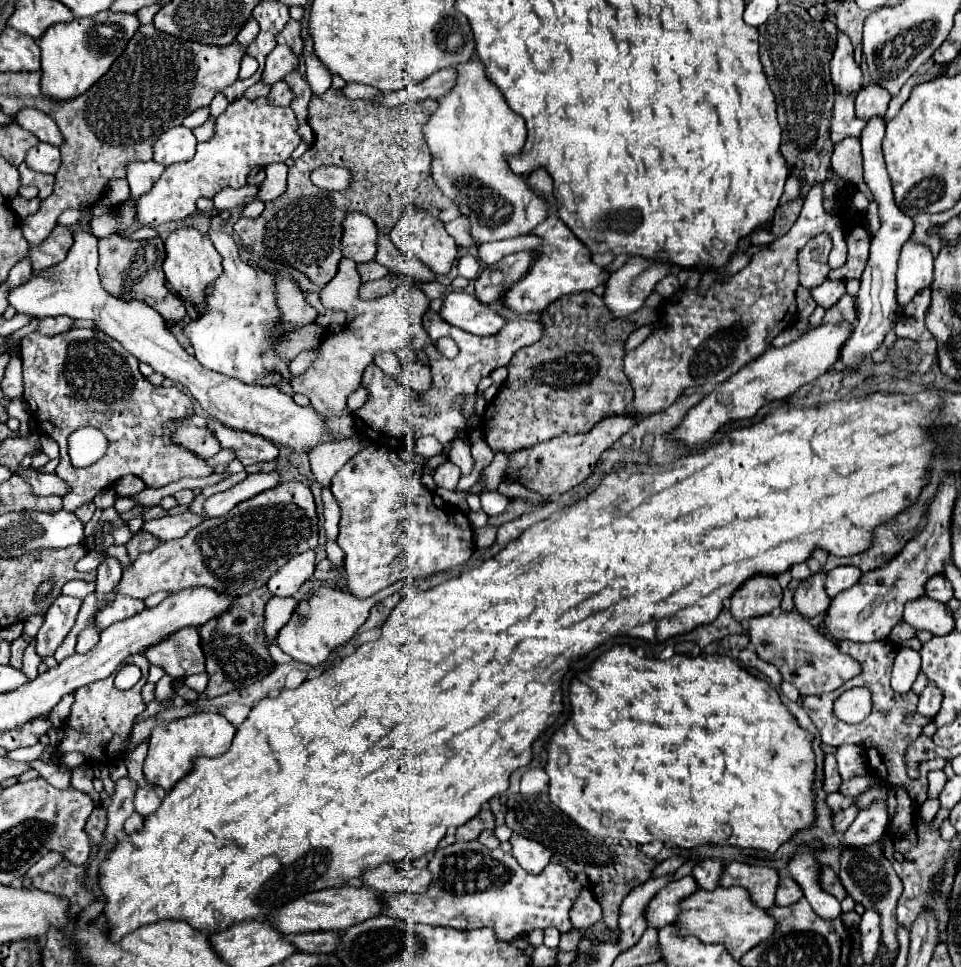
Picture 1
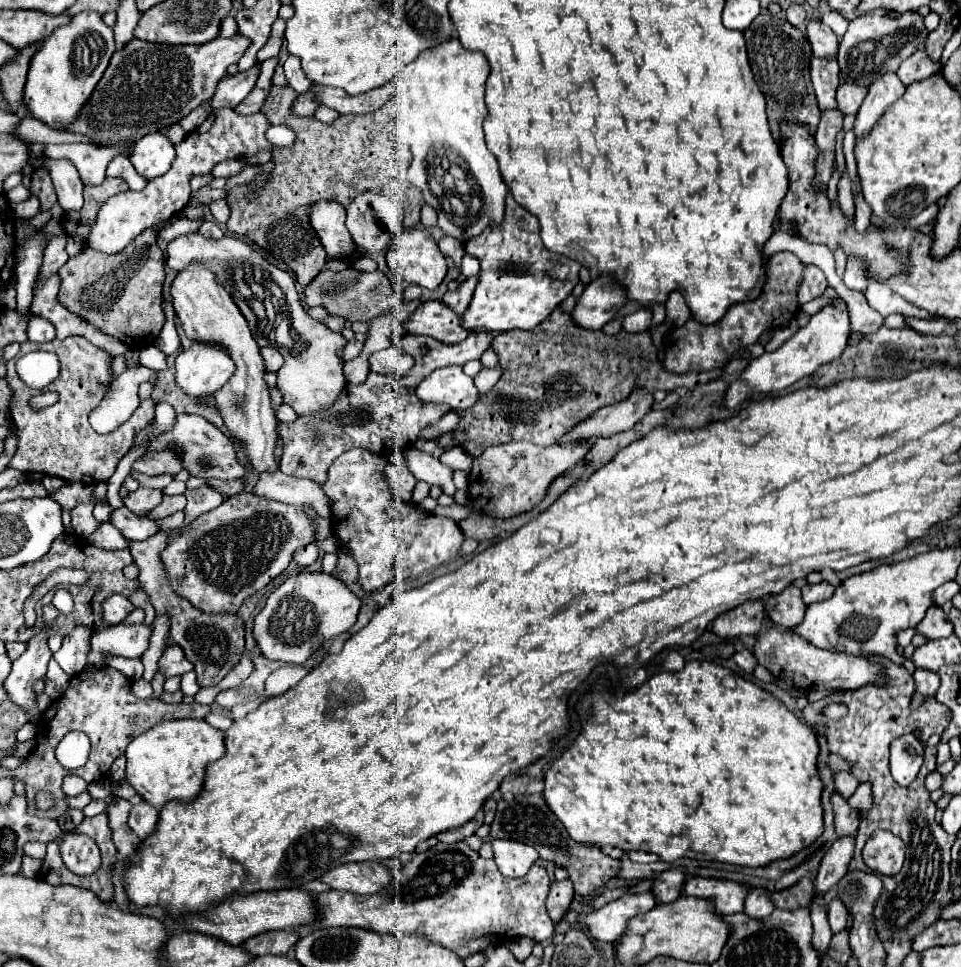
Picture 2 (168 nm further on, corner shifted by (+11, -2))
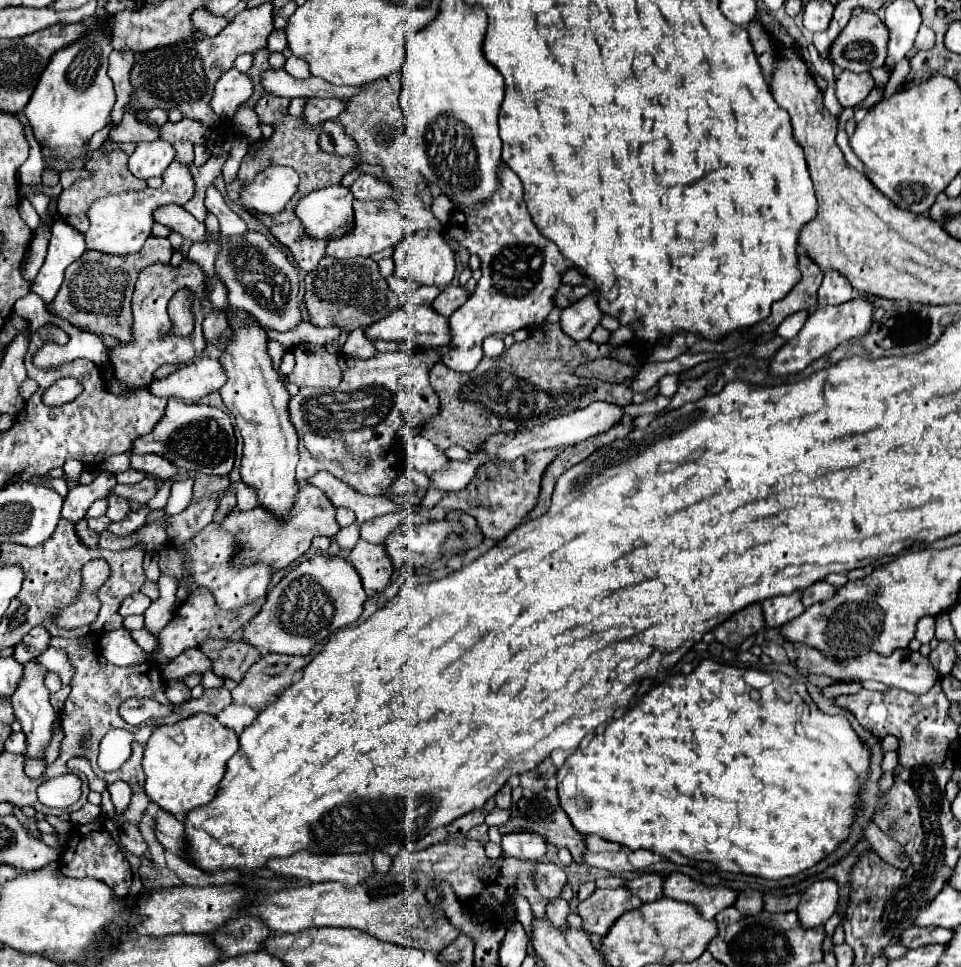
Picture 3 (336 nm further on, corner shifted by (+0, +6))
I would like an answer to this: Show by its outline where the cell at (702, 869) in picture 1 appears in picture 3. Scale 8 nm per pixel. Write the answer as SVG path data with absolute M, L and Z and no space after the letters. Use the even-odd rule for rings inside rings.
M648 872L648 874L642 874L638 878L628 880L626 886L634 894L638 894L642 898L642 902L656 902L658 898L664 896L664 880L666 880L664 874Z

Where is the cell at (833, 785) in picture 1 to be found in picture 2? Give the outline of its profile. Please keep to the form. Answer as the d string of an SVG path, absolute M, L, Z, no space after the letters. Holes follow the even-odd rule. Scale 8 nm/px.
M833 794L833 812L835 812L835 832L837 836L853 836L859 830L859 812L853 810L841 794Z

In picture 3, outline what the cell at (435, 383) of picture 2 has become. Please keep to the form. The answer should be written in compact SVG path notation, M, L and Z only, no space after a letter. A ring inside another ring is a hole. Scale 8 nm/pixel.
M502 168L498 172L500 188L496 190L494 198L486 202L486 206L478 206L478 210L466 210L466 208L454 208L452 218L448 222L448 232L452 238L460 240L472 254L478 254L482 258L482 278L476 284L474 294L468 298L460 310L456 310L450 316L450 328L452 328L452 346L454 350L442 356L442 362L454 370L454 372L472 372L480 360L482 360L482 340L492 334L512 334L514 330L528 328L528 326L540 326L546 316L554 308L554 296L558 288L562 286L562 274L568 268L574 268L572 262L568 262L558 246L542 236L532 222L526 204L522 200L522 182L520 178L510 170Z

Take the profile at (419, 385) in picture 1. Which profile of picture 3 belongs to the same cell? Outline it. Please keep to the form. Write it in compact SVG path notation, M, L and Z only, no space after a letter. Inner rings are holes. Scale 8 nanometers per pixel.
M356 328L356 330L350 332L346 344L342 346L342 352L348 354L348 356L352 356L352 358L360 358L360 360L366 360L366 358L376 356L374 344L362 334L360 328Z

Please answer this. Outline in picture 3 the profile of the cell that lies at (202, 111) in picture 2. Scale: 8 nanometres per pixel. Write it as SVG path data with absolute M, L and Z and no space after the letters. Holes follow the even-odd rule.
M124 114L124 118L114 124L114 128L110 130L110 138L114 142L142 142L142 140L154 140L158 138L158 128L154 126L146 126L140 124L136 120L136 116L132 114Z

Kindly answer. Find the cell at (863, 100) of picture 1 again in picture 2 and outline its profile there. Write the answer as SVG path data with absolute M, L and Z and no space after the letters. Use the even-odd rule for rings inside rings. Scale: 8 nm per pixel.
M841 84L837 94L835 94L837 108L843 114L857 114L857 110L863 104L865 96L867 96L867 88L855 86L855 84Z

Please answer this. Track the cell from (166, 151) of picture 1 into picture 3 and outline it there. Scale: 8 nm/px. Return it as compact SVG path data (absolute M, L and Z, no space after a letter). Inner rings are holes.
M152 140L152 142L140 142L130 156L130 172L136 178L152 178L152 176L162 176L164 170L170 166L174 160L176 150L168 140Z

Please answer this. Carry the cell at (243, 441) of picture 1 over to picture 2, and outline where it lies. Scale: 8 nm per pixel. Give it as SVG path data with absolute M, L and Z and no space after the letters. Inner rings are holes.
M177 414L175 424L169 432L157 436L147 450L159 450L159 448L167 448L171 446L183 462L183 468L197 478L219 478L219 480L233 480L233 478L241 478L247 468L243 468L237 462L235 456L235 446L233 442L211 422L207 422L205 418L197 416L197 414Z

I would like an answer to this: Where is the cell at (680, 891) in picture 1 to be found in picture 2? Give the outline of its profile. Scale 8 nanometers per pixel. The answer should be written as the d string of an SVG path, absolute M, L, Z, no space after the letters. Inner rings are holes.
M651 892L643 894L625 894L619 900L605 904L603 908L593 908L585 914L583 922L587 934L597 942L615 942L625 934L627 922L641 914L649 912L655 906L655 898Z

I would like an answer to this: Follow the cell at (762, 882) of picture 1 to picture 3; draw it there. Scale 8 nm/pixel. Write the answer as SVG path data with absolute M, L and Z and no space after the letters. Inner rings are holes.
M670 872L666 878L666 898L690 902L698 906L704 918L712 920L718 912L734 906L738 892L726 886L706 886L682 872Z

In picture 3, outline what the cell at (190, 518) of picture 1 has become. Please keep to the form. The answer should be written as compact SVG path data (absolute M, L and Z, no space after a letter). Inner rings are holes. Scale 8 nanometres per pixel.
M108 496L106 516L108 516L112 522L120 522L120 520L124 520L128 514L130 514L130 504L128 504L128 500Z

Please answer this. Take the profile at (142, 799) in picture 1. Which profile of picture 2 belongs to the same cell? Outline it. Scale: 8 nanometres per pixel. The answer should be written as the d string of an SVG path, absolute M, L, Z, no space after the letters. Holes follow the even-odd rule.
M143 800L143 802L139 802L137 806L131 808L129 828L131 828L141 840L145 840L145 838L149 838L149 836L155 832L157 818L159 818L159 812Z

